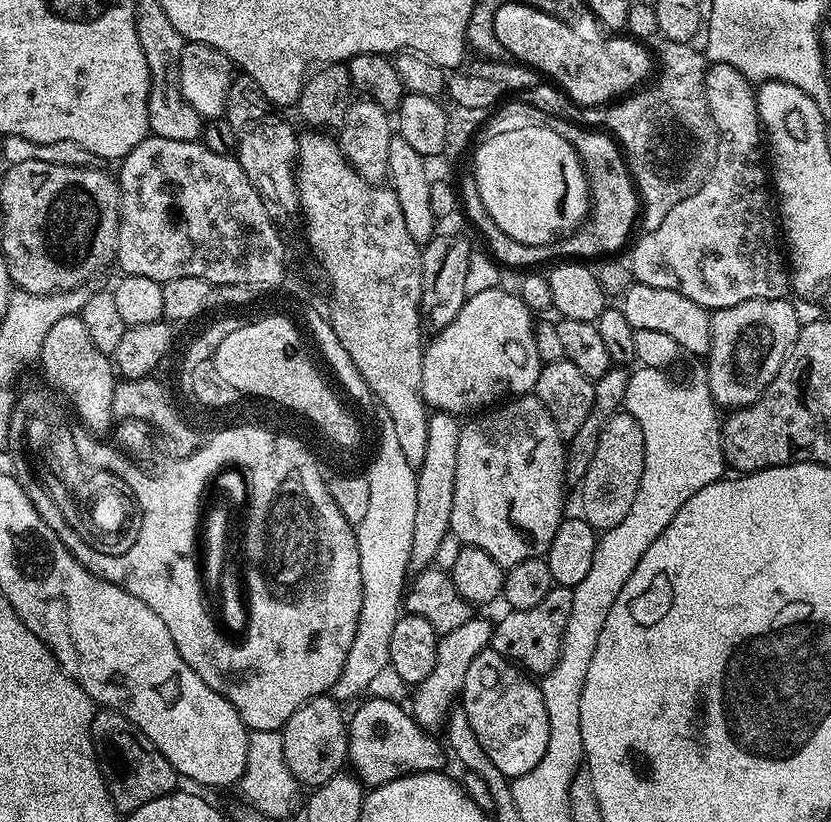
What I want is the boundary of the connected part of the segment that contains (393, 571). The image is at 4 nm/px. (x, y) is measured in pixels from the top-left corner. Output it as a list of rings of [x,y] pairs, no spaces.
[[[385,419],[382,426],[380,449],[366,468],[370,476],[370,507],[366,509],[366,518],[362,518],[362,522],[354,528],[362,566],[362,608],[358,614],[354,642],[350,642],[342,674],[331,691],[331,695],[340,702],[364,694],[374,674],[389,665],[390,638],[394,635],[394,622],[398,622],[402,615],[406,591],[404,576],[409,575],[410,542],[414,542],[414,509],[418,503],[417,469],[412,468],[402,455],[402,446],[398,446],[398,437],[394,434],[394,422]]]

